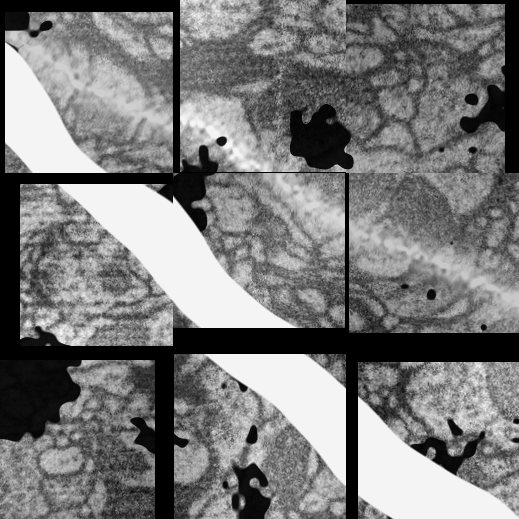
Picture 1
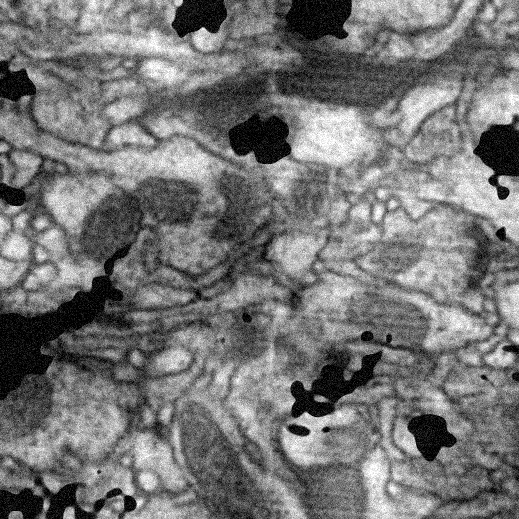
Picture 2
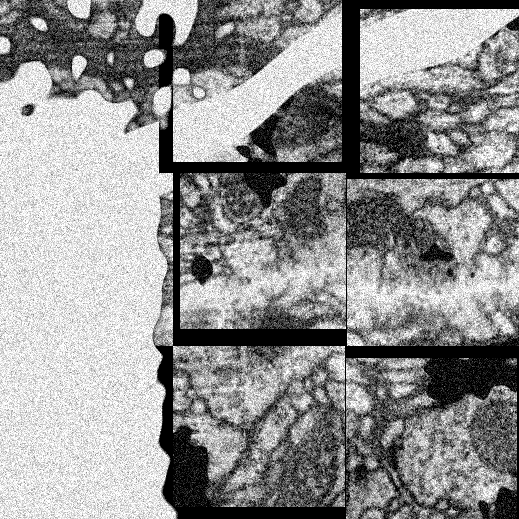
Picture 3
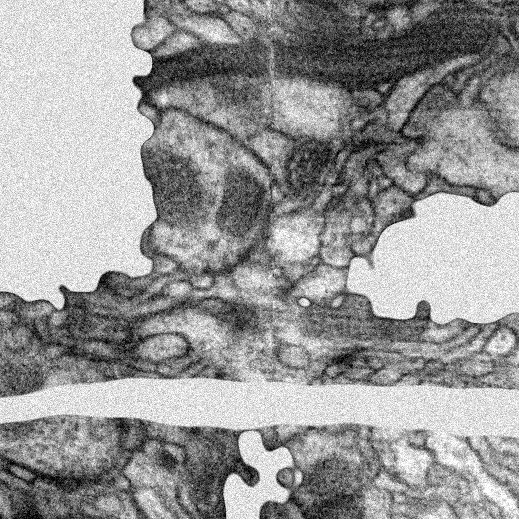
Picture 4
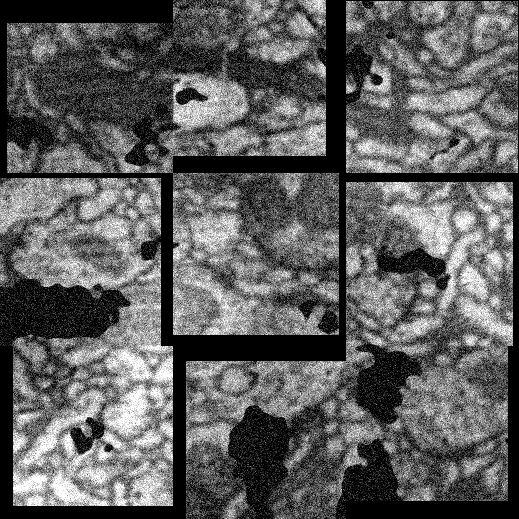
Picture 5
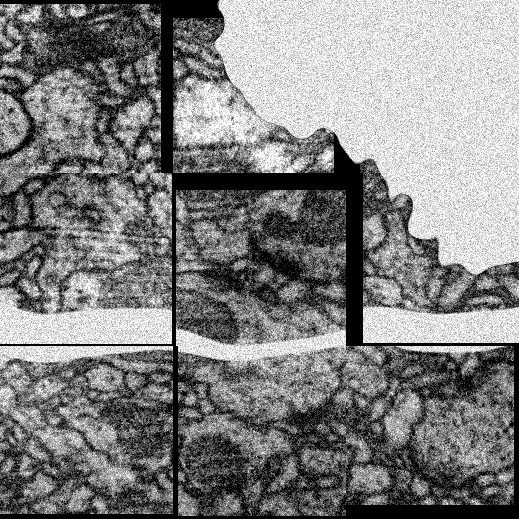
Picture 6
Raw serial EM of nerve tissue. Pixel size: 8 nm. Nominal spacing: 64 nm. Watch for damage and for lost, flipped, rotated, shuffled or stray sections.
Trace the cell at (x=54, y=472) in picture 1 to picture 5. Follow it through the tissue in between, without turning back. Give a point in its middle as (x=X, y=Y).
(x=129, y=415)

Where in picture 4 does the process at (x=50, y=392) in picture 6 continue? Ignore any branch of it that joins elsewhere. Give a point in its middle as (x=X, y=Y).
(x=430, y=351)

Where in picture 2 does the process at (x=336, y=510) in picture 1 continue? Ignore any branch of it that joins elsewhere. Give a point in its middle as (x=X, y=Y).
(x=148, y=481)

